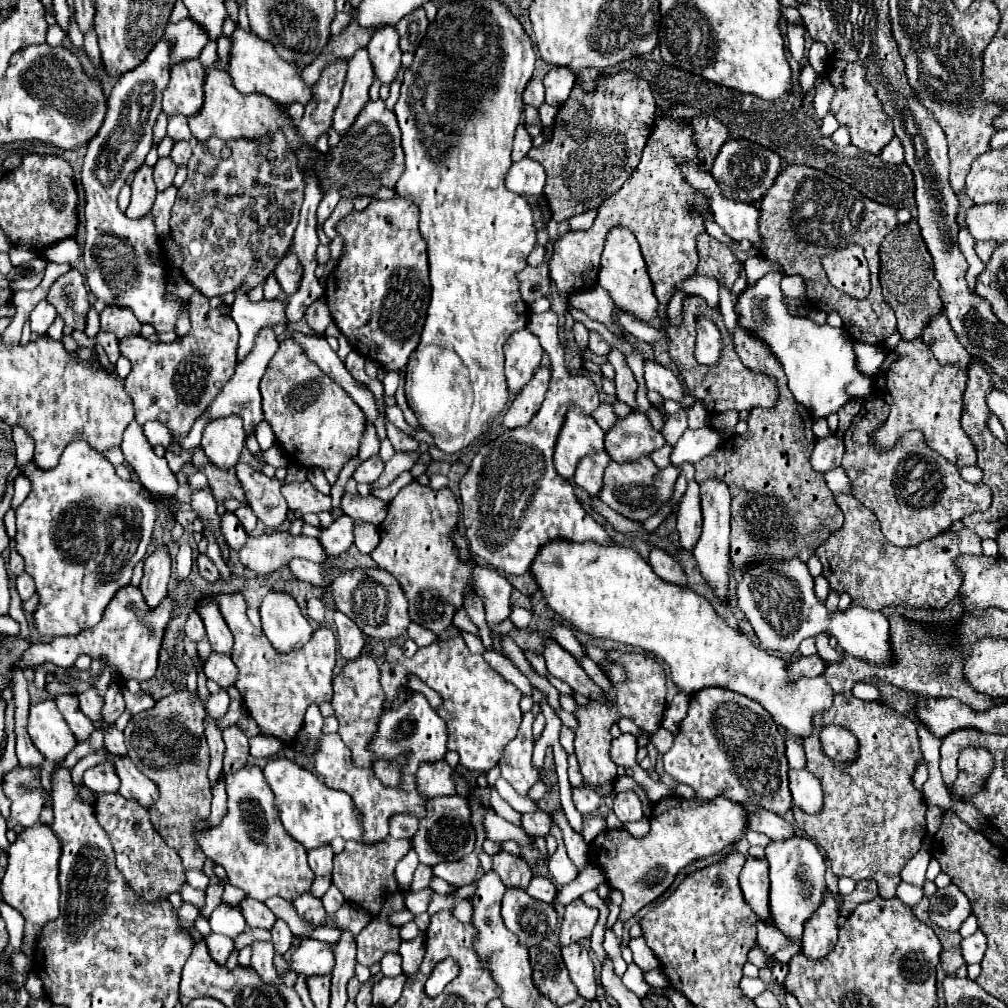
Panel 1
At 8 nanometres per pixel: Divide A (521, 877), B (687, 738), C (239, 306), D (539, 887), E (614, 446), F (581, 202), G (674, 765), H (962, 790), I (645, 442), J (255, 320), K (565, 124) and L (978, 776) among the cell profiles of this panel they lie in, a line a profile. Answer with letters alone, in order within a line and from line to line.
A
B G
C J
D
E I
F K
H L

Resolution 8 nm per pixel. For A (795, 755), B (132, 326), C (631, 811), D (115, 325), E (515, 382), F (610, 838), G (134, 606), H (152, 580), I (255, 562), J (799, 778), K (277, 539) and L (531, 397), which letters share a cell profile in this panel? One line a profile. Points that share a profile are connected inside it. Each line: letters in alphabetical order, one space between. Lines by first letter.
A
B D
C
E
F
G
H
I K
J
L

